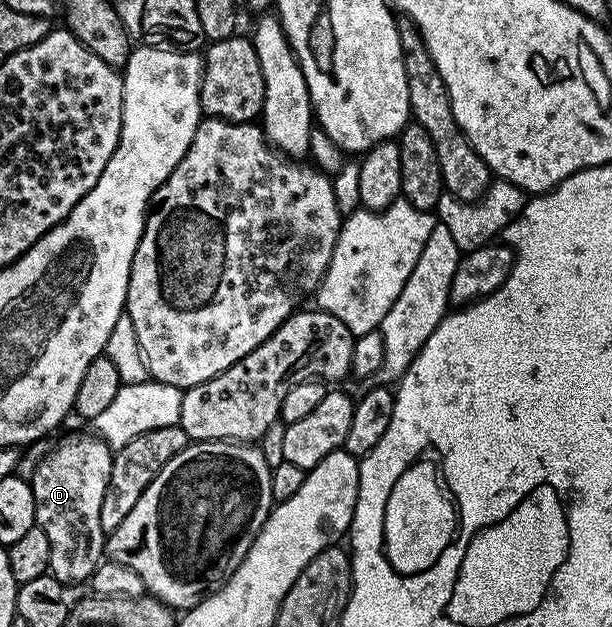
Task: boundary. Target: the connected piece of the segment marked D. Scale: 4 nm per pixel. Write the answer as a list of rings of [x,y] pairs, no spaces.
[[[96,434],[90,436],[69,436],[61,440],[41,461],[31,475],[33,497],[35,498],[36,527],[47,534],[51,542],[49,572],[63,586],[88,581],[103,559],[107,533],[99,522],[99,510],[103,508],[103,494],[107,494],[107,482],[111,478],[114,453],[108,444]]]

